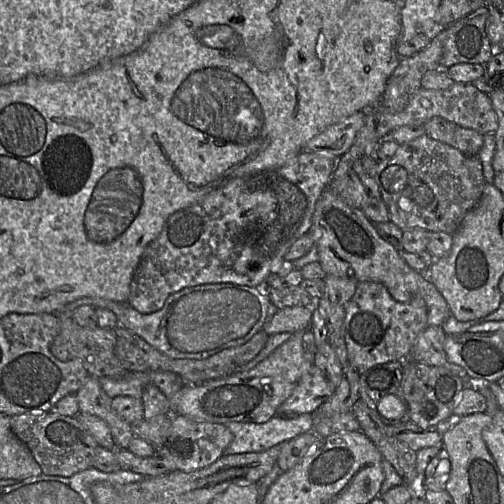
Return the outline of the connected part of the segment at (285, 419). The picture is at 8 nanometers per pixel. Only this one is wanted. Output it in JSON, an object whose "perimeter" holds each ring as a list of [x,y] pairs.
{"perimeter":[[[285,413],[284,415],[275,415],[265,423],[229,422],[224,425],[231,431],[233,439],[223,455],[244,454],[266,451],[280,443],[290,441],[301,434],[312,431],[313,416],[309,413],[301,415]]]}

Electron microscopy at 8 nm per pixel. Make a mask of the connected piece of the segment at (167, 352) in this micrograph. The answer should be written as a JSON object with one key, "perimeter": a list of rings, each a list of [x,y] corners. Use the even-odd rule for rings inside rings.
{"perimeter":[[[234,283],[201,284],[184,288],[167,297],[163,307],[151,314],[141,314],[128,303],[117,303],[101,299],[101,308],[112,311],[118,326],[130,330],[154,349],[170,359],[204,360],[228,348],[241,346],[262,330],[267,321],[270,304],[265,289]]]}

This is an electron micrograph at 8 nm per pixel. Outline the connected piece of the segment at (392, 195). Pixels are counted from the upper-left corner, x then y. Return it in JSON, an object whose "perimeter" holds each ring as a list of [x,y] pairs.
{"perimeter":[[[426,133],[399,146],[396,153],[378,161],[374,180],[387,207],[389,219],[401,230],[420,228],[429,232],[445,232],[453,235],[465,216],[479,201],[484,185],[478,185],[465,164],[466,155],[460,150],[435,140]]]}

